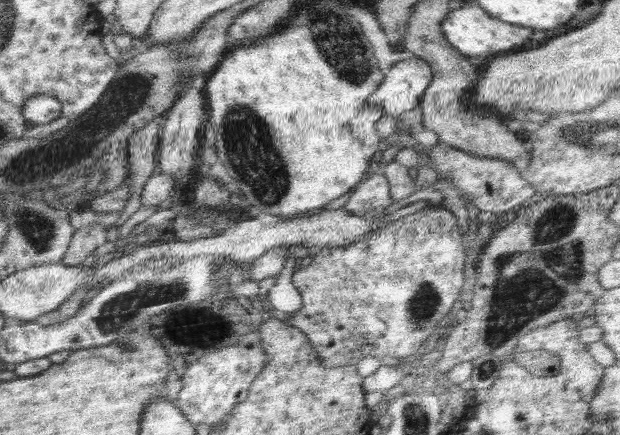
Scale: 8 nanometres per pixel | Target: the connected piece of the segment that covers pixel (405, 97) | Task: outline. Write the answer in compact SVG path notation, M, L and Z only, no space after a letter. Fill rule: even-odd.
M421 58L397 62L385 73L383 82L373 94L368 96L368 103L380 106L384 114L397 118L419 104L432 78L432 68Z

